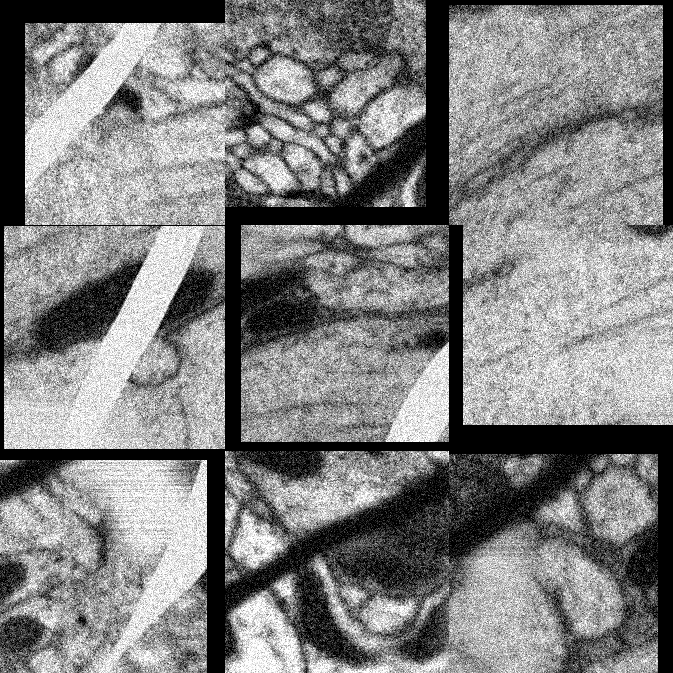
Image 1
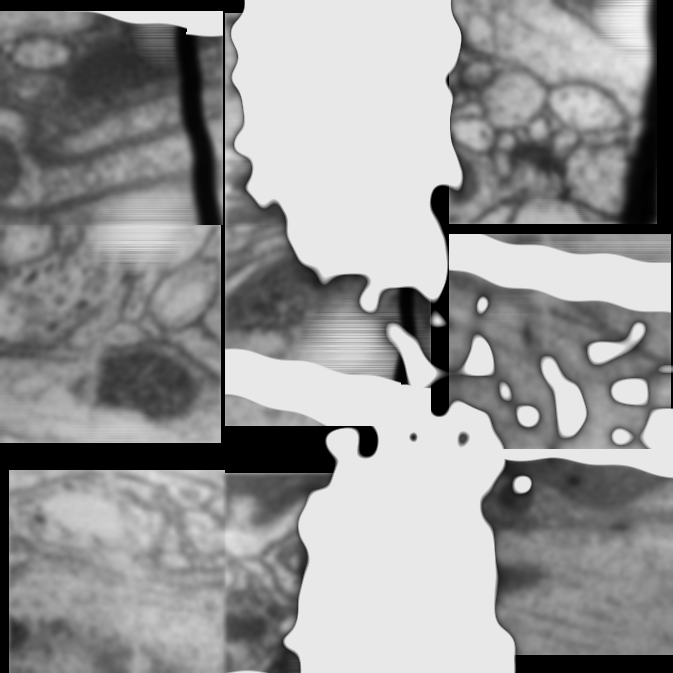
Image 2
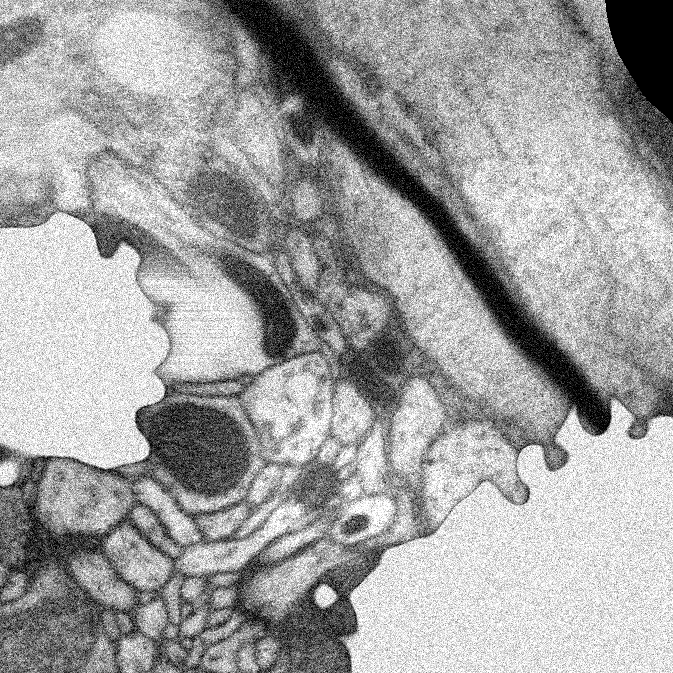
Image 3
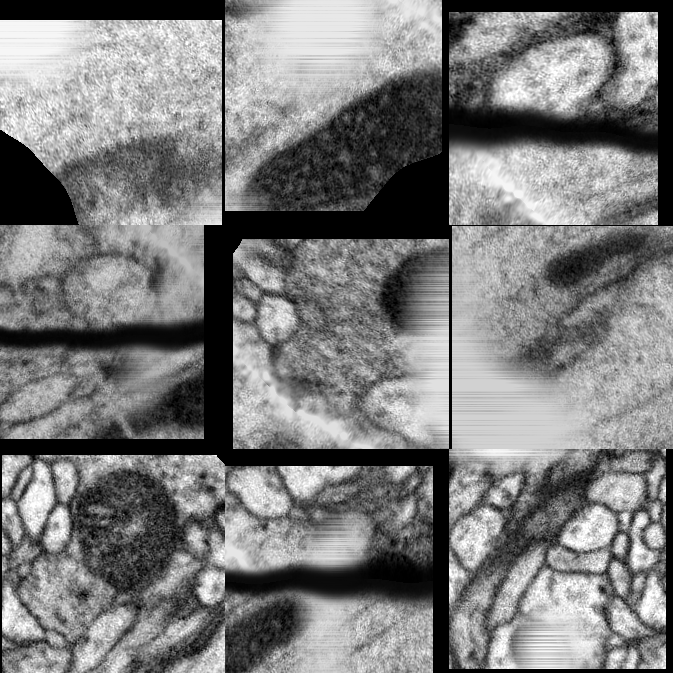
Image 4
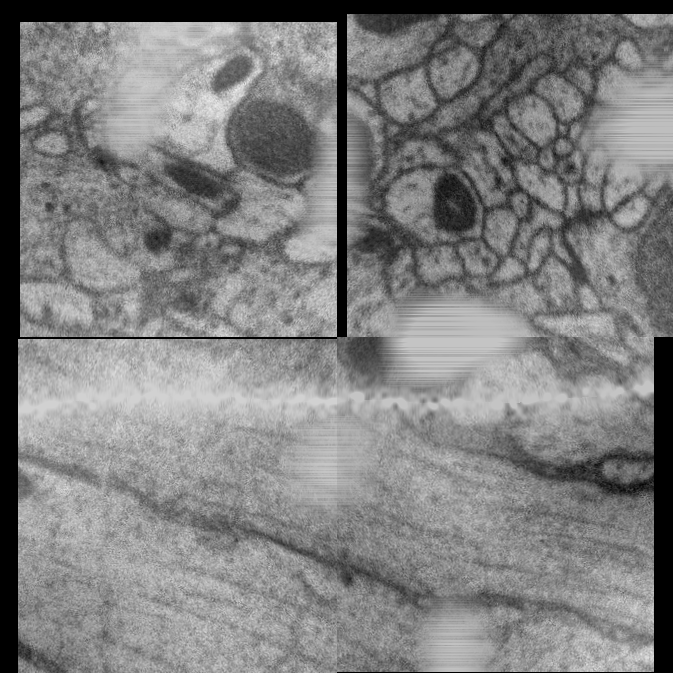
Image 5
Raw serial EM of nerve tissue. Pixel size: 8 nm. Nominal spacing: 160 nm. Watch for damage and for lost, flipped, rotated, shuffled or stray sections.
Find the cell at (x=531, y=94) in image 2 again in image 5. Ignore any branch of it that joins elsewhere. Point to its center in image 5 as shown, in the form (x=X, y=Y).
(x=568, y=101)

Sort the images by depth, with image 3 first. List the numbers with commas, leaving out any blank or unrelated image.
3, 1, 5, 4, 2

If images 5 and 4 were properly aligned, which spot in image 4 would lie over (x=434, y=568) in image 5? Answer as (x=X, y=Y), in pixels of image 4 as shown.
(x=565, y=197)

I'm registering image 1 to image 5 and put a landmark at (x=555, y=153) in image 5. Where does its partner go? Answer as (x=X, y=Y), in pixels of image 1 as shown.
(x=345, y=158)

